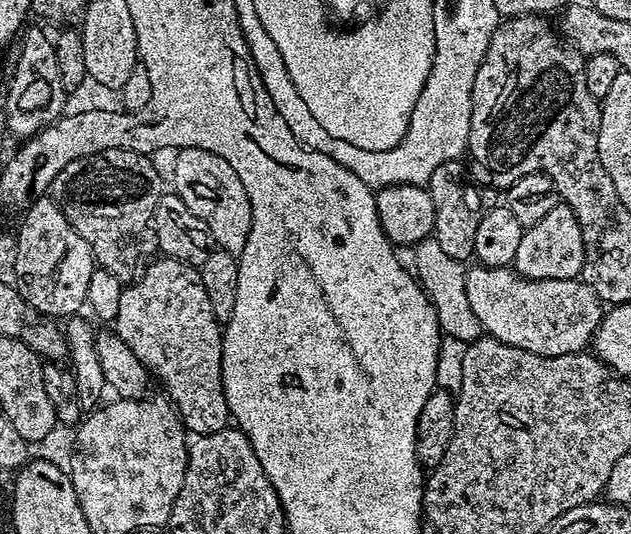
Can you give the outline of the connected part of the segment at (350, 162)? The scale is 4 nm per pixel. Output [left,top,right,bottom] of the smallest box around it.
[241,18,433,190]

